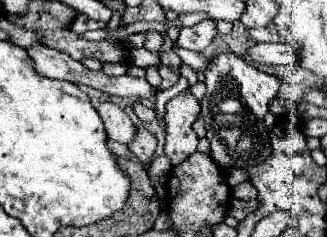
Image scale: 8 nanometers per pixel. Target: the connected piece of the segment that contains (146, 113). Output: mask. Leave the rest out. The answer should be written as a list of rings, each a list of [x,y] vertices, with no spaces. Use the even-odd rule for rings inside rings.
[[[141,102],[131,104],[131,108],[133,108],[133,112],[137,114],[137,118],[139,118],[139,120],[143,120],[143,122],[153,122],[153,120],[155,120],[155,112],[153,112],[151,108],[143,106]]]

